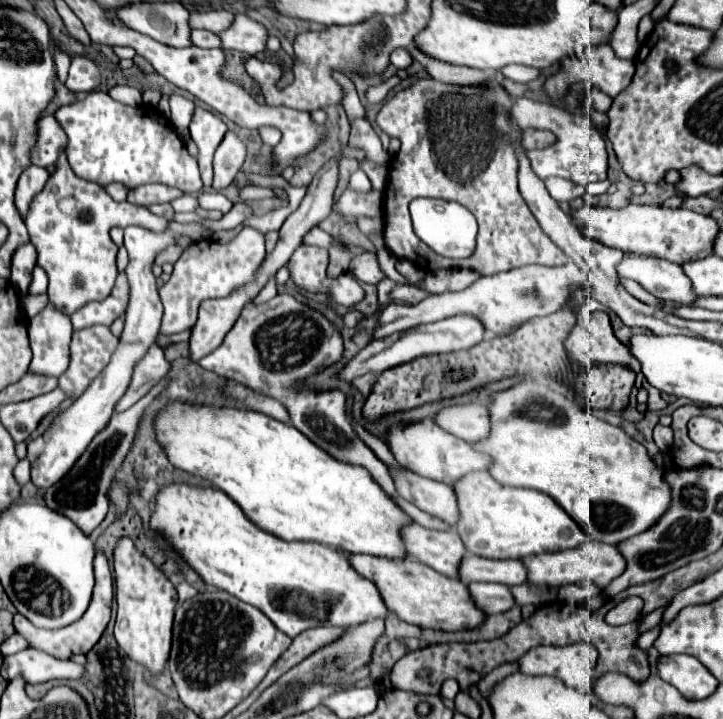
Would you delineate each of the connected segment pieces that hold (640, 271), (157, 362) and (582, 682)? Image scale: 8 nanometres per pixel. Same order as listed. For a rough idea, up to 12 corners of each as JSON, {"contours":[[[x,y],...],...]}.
{"contours":[[[623,256],[617,270],[665,302],[697,300],[679,264]],[[153,344],[135,364],[131,384],[115,412],[131,408],[167,376],[163,348]],[[589,642],[533,648],[519,660],[527,676],[553,676],[587,690],[597,664]]]}

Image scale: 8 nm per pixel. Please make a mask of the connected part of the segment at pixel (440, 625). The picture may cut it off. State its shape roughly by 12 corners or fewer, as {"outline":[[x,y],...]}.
{"outline":[[349,556],[407,624],[479,628],[461,580],[411,558]]}

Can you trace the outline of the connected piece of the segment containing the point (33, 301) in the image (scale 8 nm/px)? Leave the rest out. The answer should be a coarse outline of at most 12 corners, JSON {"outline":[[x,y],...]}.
{"outline":[[47,294],[27,295],[21,306],[29,318],[47,304]]}

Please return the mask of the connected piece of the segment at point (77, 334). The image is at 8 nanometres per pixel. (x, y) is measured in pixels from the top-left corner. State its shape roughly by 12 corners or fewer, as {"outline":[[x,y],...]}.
{"outline":[[75,330],[59,388],[77,400],[105,370],[119,338]]}

